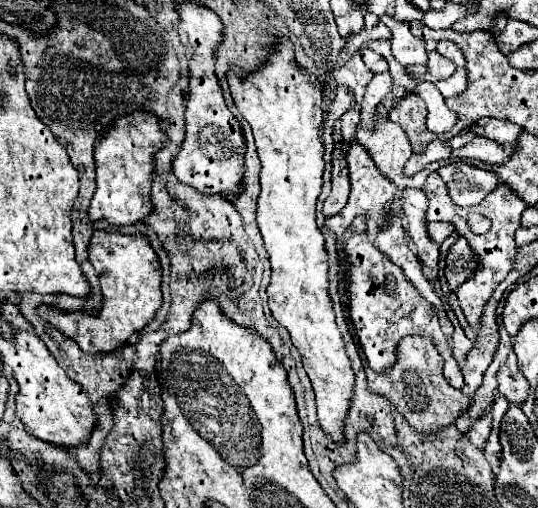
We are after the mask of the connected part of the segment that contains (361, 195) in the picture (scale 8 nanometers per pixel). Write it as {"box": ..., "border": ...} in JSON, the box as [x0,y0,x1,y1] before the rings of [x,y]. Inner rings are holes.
{"box":[330,138,396,234],"border":[[[336,138],[336,150],[346,150],[346,164],[332,164],[332,186],[336,186],[336,178],[338,180],[342,180],[342,178],[348,178],[348,174],[350,174],[350,182],[352,182],[352,190],[350,190],[350,198],[348,198],[348,204],[344,206],[344,210],[338,214],[338,216],[334,216],[334,218],[330,218],[330,230],[332,232],[336,232],[336,234],[344,234],[348,228],[352,228],[356,222],[356,218],[360,218],[360,216],[364,216],[364,218],[372,218],[372,220],[376,220],[378,222],[378,218],[382,218],[382,210],[386,210],[386,202],[390,202],[390,198],[394,198],[394,194],[396,194],[396,186],[394,186],[394,182],[390,182],[380,170],[378,170],[378,166],[374,164],[374,160],[372,160],[372,156],[368,154],[368,150],[362,146],[362,144],[358,144],[358,142],[342,142],[342,138],[338,140]]]}

